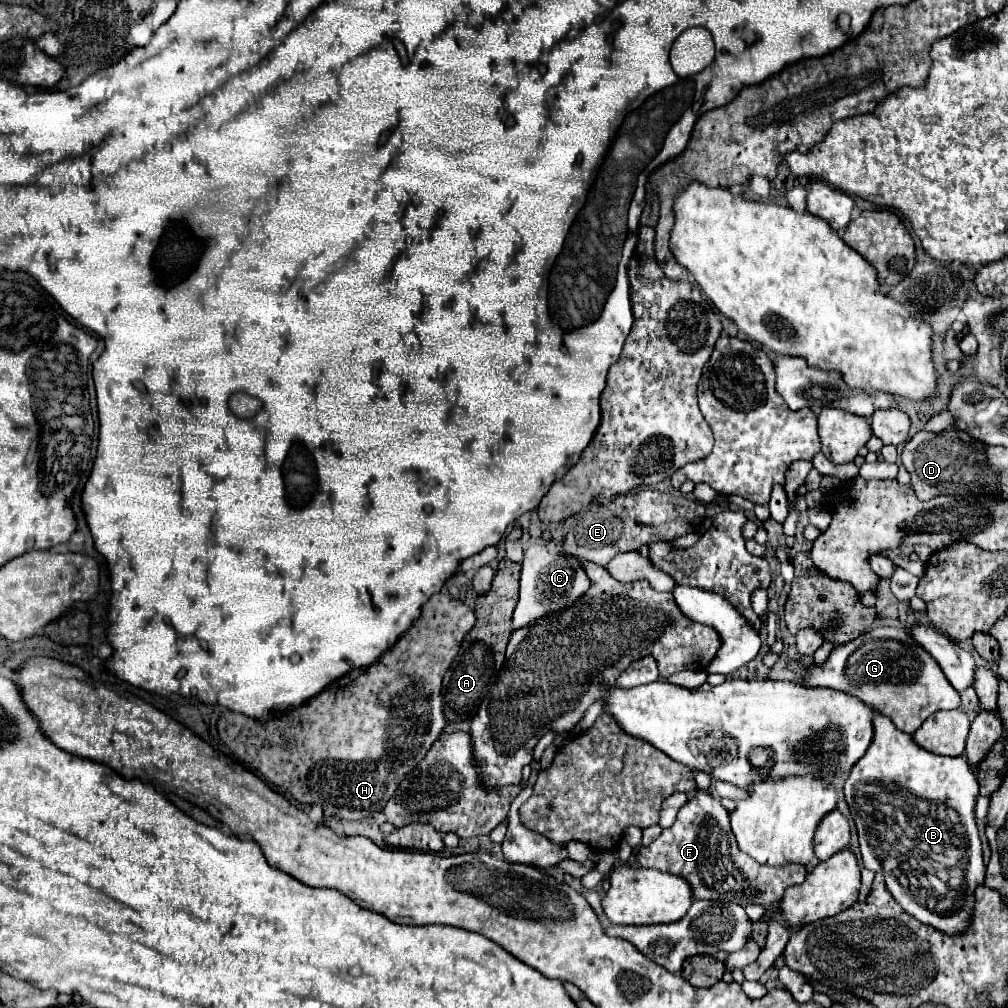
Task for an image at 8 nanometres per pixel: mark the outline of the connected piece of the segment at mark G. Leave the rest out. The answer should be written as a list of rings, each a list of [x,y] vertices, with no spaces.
[[[877,627],[857,639],[835,645],[825,663],[789,661],[787,669],[801,677],[807,687],[831,687],[859,697],[877,713],[887,715],[903,733],[915,733],[923,721],[941,709],[961,709],[959,693],[945,679],[941,667],[911,639],[907,629]]]

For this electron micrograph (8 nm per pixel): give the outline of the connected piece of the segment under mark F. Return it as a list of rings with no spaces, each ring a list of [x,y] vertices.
[[[697,789],[695,795],[679,809],[673,827],[663,829],[651,845],[639,847],[637,861],[641,867],[681,875],[689,881],[695,899],[735,901],[743,907],[751,903],[771,907],[781,901],[781,895],[789,885],[799,883],[799,865],[759,865],[755,859],[741,853],[729,827],[729,813],[719,799],[703,789]]]

